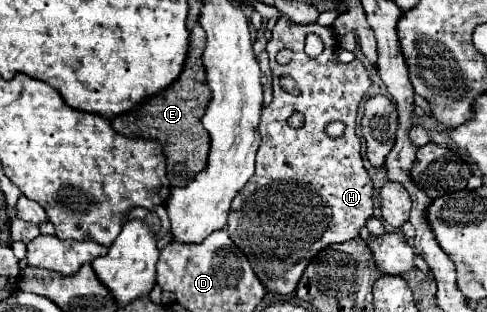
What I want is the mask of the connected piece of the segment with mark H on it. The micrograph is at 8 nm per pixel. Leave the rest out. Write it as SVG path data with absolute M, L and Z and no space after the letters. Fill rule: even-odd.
M282 16L274 30L272 30L272 40L266 46L266 52L270 56L270 68L274 76L274 98L270 106L264 106L262 110L262 120L260 120L260 134L262 134L262 144L256 154L256 172L254 178L244 186L242 192L232 202L230 218L228 218L228 234L234 240L234 244L250 258L250 264L254 266L254 272L266 286L266 290L276 292L276 294L292 294L296 290L298 278L302 276L302 270L308 266L308 262L326 246L336 244L336 242L346 242L358 236L360 228L364 222L372 216L374 212L374 186L372 180L364 168L362 162L362 146L360 138L354 132L356 126L356 116L358 116L358 104L364 98L364 94L370 88L370 78L368 70L360 60L354 60L350 64L340 64L336 60L336 40L332 36L330 28L324 28L320 24L294 24L290 18ZM306 34L318 34L324 42L324 52L316 58L310 58L304 52L304 40ZM282 48L294 50L294 58L290 64L282 66L276 62L276 54ZM290 74L300 90L298 96L292 96L284 92L278 84L278 76ZM292 112L302 112L306 116L306 122L302 128L290 128L286 124L286 118ZM334 120L340 120L346 124L346 130L342 136L332 138L326 134L326 126Z

